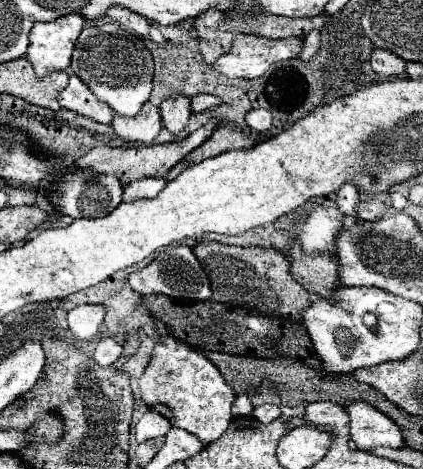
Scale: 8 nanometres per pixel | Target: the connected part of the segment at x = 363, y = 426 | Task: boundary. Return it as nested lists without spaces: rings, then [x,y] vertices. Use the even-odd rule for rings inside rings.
[[[354,402],[346,410],[350,414],[350,438],[356,442],[358,450],[406,446],[396,422],[392,418],[386,418],[386,414],[380,410],[374,410],[368,402]]]

